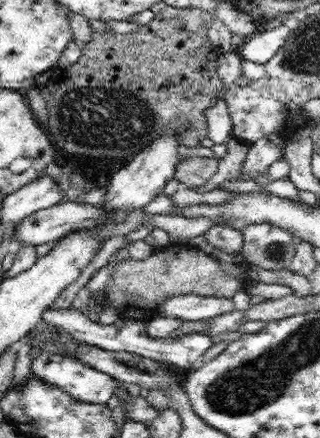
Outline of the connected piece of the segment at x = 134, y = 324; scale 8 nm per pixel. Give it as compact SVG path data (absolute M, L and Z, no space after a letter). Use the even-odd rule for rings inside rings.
M48 307L41 314L42 322L47 322L54 329L58 329L58 331L74 337L74 341L80 341L80 343L97 346L102 350L130 352L158 362L169 362L188 370L190 370L190 366L195 366L196 368L198 362L200 362L200 356L213 345L210 336L203 333L184 334L184 336L174 336L174 338L151 338L148 335L145 321L141 320L119 317L111 326L105 326L88 319L86 314L78 311L75 307L66 307L63 309Z

